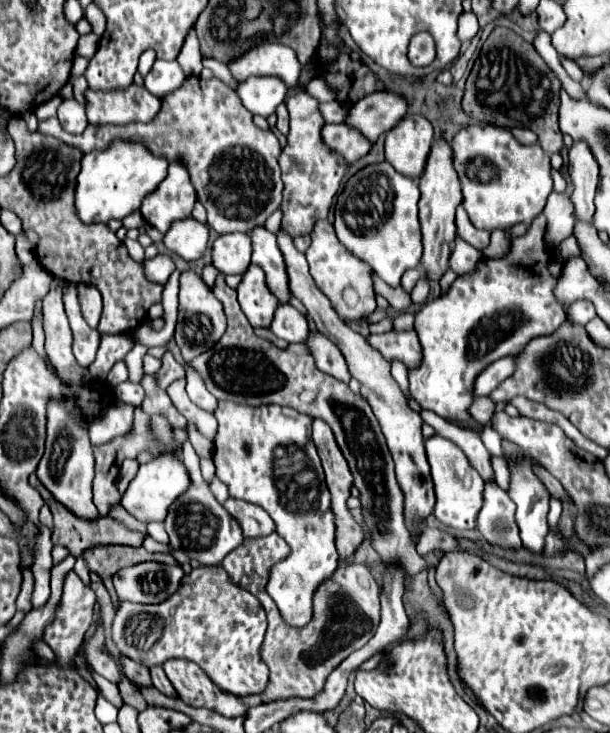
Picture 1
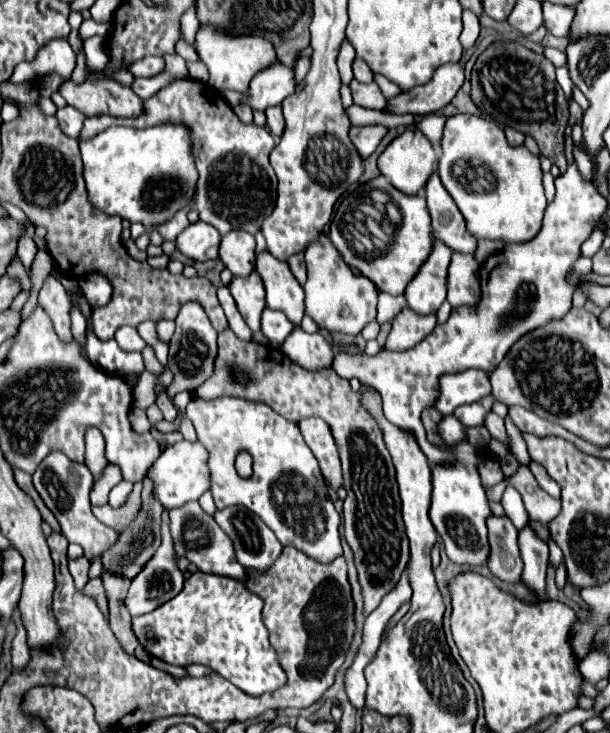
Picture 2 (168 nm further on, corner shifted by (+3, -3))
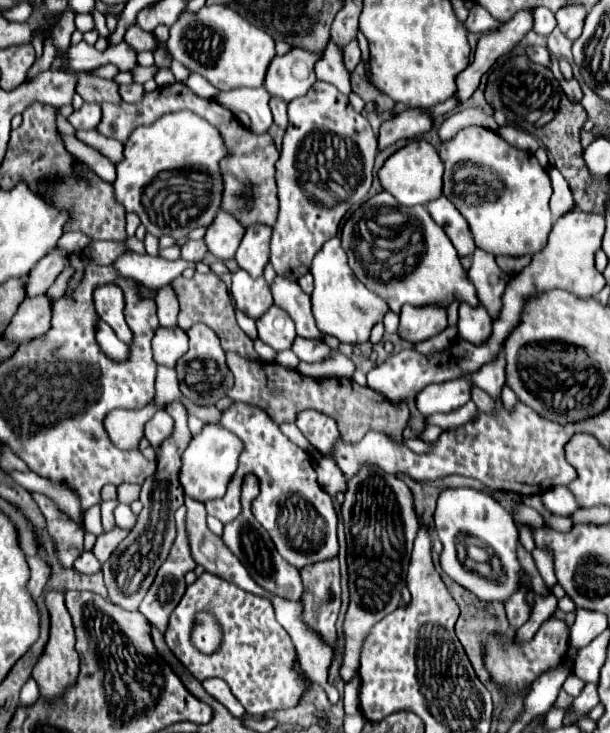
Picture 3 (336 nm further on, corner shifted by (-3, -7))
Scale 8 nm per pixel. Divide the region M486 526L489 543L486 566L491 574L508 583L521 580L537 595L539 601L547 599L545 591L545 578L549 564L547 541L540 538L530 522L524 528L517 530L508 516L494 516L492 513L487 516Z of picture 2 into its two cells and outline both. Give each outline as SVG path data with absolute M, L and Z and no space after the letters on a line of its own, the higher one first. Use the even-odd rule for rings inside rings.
M487 516L489 556L487 567L492 575L508 583L521 579L523 560L518 549L518 531L508 516Z
M529 522L518 531L517 543L523 560L520 580L537 595L539 601L547 599L545 591L545 578L549 564L547 541L540 538Z

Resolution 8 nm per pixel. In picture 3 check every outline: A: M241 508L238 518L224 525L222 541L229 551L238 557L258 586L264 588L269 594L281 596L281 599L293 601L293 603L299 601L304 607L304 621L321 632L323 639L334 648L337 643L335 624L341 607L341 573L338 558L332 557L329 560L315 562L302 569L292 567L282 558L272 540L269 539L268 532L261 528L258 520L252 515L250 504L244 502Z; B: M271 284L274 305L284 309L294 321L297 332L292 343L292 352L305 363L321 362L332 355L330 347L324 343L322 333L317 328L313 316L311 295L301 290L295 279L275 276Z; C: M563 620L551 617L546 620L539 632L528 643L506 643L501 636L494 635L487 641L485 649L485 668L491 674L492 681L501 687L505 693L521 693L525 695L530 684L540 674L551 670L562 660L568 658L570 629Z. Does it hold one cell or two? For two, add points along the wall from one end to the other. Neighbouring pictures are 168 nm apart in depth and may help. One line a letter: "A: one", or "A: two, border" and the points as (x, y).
A: two, border (299, 569), (303, 586), (300, 602)
B: two, border (296, 335), (309, 338), (322, 341)
C: one

